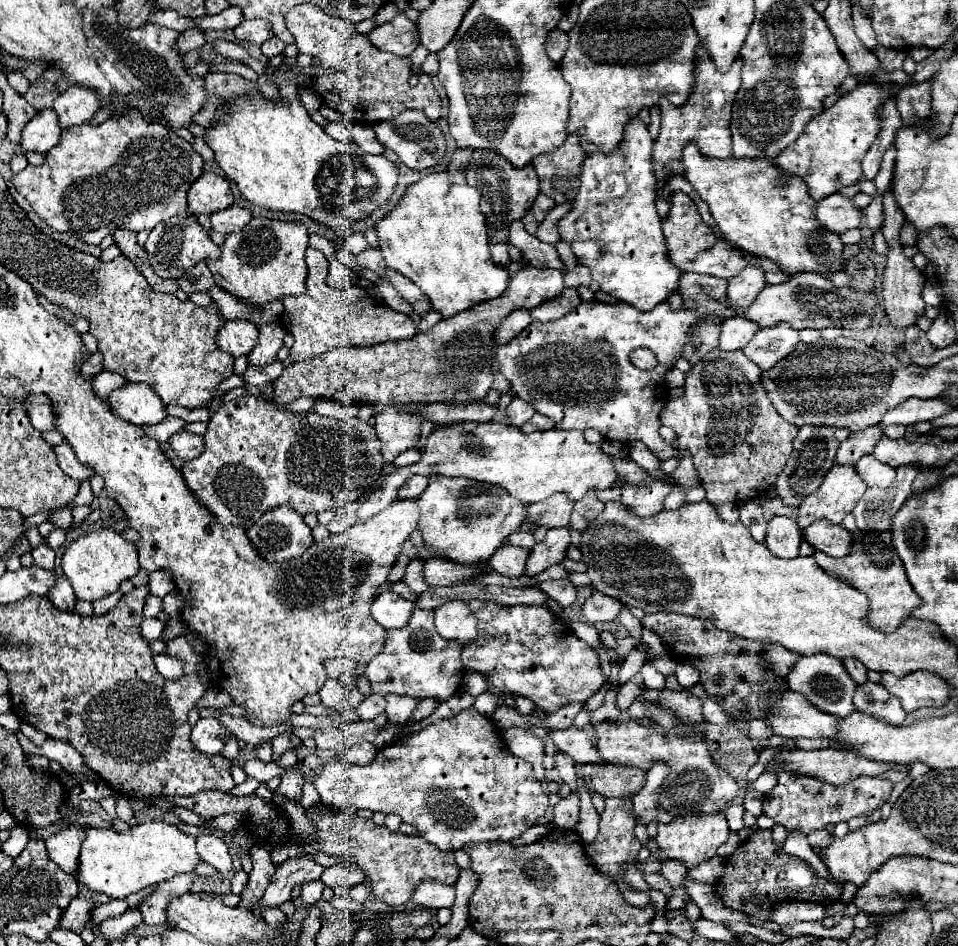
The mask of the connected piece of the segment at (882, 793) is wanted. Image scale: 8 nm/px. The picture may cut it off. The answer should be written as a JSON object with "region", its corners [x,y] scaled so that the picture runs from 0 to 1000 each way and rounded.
{"region":[[[811,814],[813,829],[796,844],[796,860],[805,863],[811,871],[817,871],[822,877],[834,875],[838,879],[859,877],[863,871],[884,869],[890,863],[909,860],[913,854],[928,844],[932,827],[920,822],[897,822],[880,833],[872,833],[857,825],[847,825],[842,820],[830,820],[817,814]]]}

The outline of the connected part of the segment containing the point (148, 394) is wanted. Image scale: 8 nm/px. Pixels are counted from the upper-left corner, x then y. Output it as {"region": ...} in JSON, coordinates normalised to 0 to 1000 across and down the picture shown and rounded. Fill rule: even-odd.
{"region":[[[133,404],[112,421],[116,436],[141,450],[164,448],[172,442],[172,427],[149,404]]]}

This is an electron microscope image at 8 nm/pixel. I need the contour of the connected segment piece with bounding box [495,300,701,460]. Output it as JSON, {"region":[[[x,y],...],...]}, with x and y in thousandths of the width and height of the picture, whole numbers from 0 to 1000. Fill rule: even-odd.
{"region":[[[617,317],[617,319],[606,319],[604,326],[600,326],[600,330],[596,330],[594,334],[588,334],[588,338],[579,338],[571,342],[556,340],[531,364],[519,368],[517,378],[521,385],[521,393],[533,404],[533,412],[542,421],[554,425],[563,438],[573,440],[579,446],[579,452],[604,455],[604,457],[619,452],[627,457],[634,465],[644,465],[652,471],[657,471],[663,465],[669,465],[675,469],[675,474],[682,480],[688,482],[688,486],[696,486],[705,482],[705,478],[688,461],[688,450],[690,450],[688,436],[692,433],[698,419],[694,408],[694,395],[709,381],[711,370],[717,362],[717,353],[730,340],[732,334],[723,326],[711,323],[709,328],[703,328],[698,319],[690,319],[677,330],[667,330],[665,326],[659,326],[659,321],[654,319],[632,321],[625,317]],[[667,366],[677,368],[686,374],[688,387],[684,391],[671,393],[661,387],[657,374]]]}

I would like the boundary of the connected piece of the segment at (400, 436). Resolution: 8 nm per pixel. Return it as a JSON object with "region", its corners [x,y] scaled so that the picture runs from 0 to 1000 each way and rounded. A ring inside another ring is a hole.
{"region":[[[423,427],[423,429],[402,429],[400,436],[391,440],[391,457],[398,465],[398,478],[402,488],[410,488],[416,478],[423,474],[435,471],[439,457],[442,429]]]}

